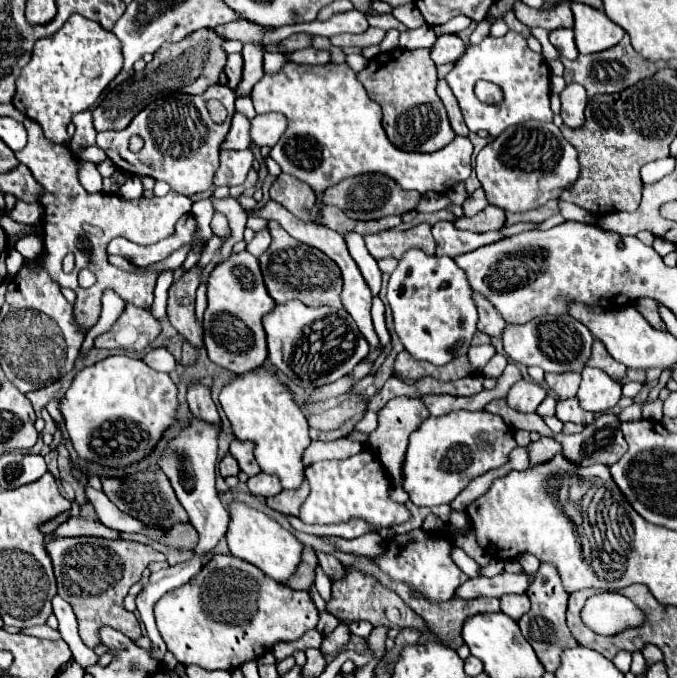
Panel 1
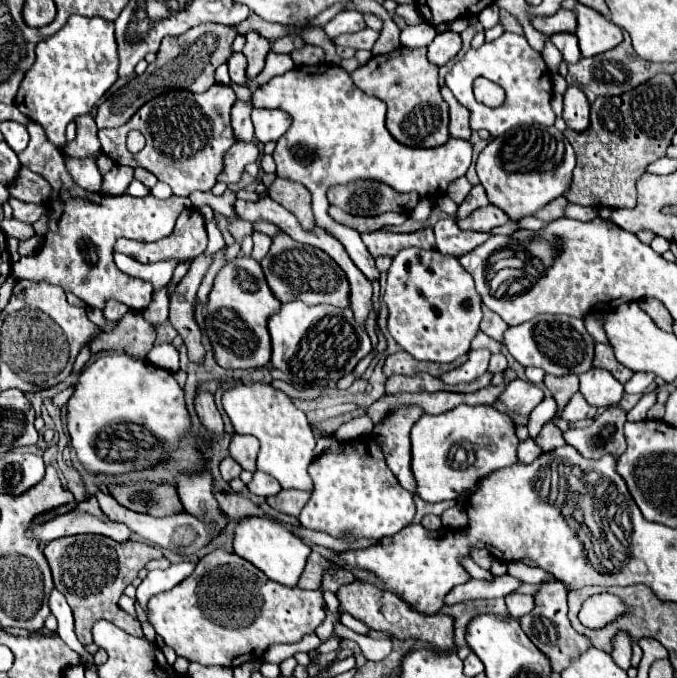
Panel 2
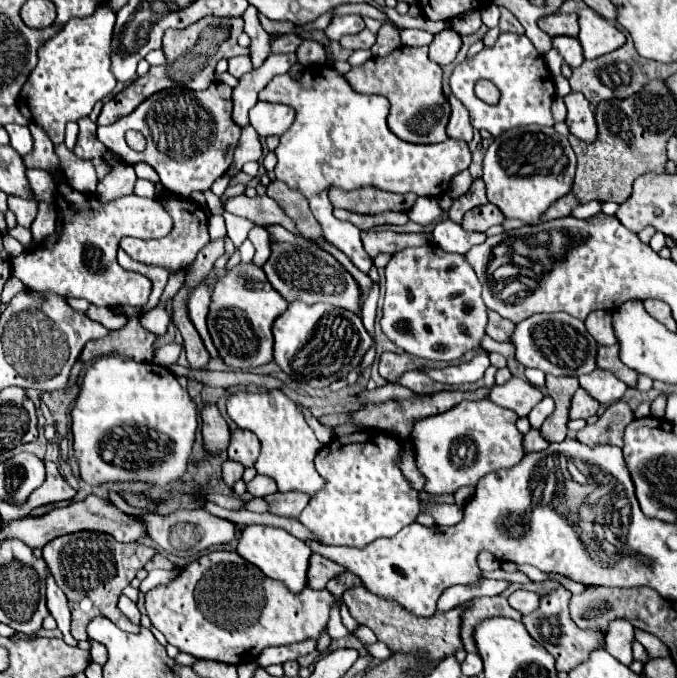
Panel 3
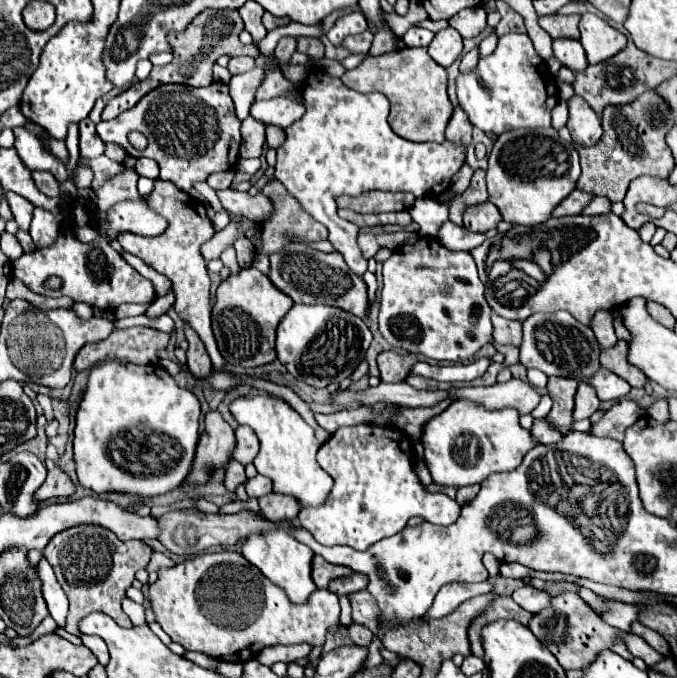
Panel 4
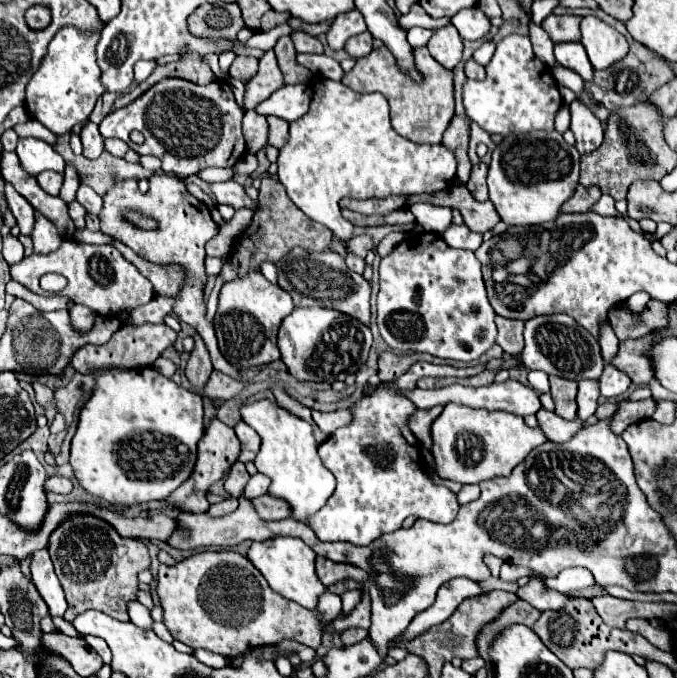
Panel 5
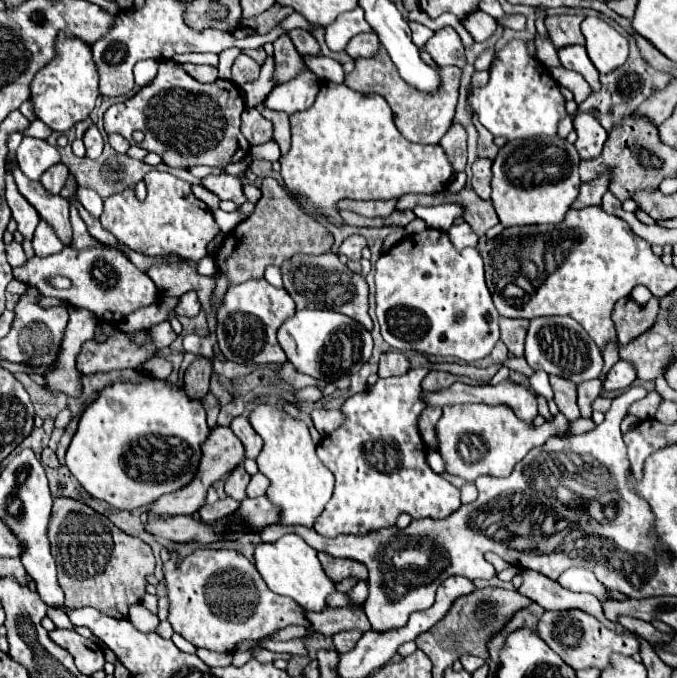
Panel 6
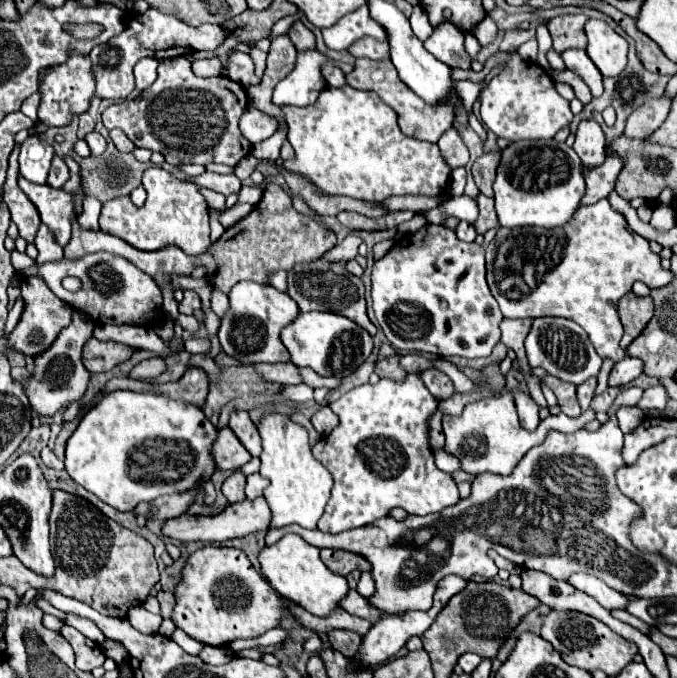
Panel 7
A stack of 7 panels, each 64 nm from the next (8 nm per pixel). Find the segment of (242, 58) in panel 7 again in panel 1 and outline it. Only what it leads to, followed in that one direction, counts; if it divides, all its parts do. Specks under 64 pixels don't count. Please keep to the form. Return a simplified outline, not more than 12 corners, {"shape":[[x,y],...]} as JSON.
{"shape":[[228,54],[224,72],[228,86],[236,88],[242,80],[244,60]]}

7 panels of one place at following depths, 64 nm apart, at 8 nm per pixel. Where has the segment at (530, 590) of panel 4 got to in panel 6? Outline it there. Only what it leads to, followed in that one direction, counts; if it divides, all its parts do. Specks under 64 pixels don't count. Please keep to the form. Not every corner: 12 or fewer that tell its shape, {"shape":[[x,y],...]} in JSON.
{"shape":[[520,570],[520,594],[544,610],[578,608],[614,632],[628,634],[604,616],[596,596],[572,592],[534,570]]}

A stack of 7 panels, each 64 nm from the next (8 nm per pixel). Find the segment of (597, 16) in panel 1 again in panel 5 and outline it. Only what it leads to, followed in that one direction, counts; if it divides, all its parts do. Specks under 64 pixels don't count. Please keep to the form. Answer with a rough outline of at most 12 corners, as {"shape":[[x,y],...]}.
{"shape":[[584,16],[582,44],[594,70],[628,54],[626,38],[600,18]]}

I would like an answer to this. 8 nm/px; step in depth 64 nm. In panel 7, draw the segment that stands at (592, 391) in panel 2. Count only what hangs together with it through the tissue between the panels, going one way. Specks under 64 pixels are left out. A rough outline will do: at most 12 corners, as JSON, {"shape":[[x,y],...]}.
{"shape":[[626,356],[610,372],[610,386],[626,386],[644,372],[644,362]]}

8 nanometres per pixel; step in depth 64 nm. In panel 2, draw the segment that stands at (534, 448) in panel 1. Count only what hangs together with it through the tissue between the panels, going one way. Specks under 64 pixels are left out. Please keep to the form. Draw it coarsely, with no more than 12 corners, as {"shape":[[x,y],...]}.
{"shape":[[550,420],[538,440],[542,452],[564,446],[562,430]]}

